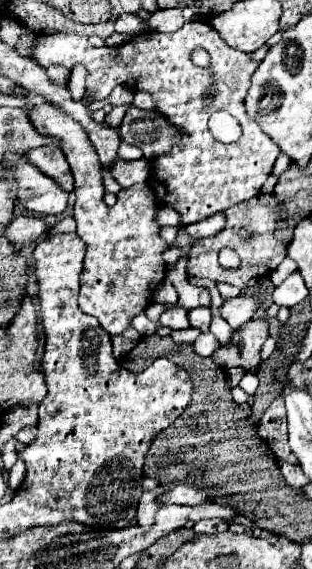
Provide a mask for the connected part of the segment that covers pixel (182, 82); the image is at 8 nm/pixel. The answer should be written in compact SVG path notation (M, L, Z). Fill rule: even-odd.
M189 21L175 33L147 31L119 47L93 47L87 37L79 33L39 35L31 57L41 67L63 65L71 71L83 65L87 69L85 93L95 101L103 101L117 85L147 91L153 97L155 109L177 127L181 135L181 141L153 163L155 197L181 215L181 225L203 221L259 195L261 185L271 175L273 163L281 153L245 111L245 95L259 61L253 61L249 53L229 47L209 23ZM197 47L205 49L211 57L205 69L191 61L191 53ZM207 87L215 87L215 95L209 103L203 103ZM215 111L233 113L243 129L239 141L229 145L215 141L207 129L207 119Z

